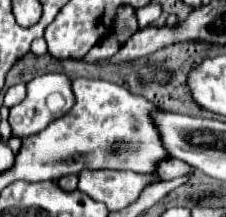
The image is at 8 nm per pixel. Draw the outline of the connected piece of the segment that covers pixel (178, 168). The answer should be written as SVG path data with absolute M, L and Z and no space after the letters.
M166 158L162 162L156 164L156 176L164 182L164 180L172 180L172 178L178 178L178 176L184 176L184 174L190 174L194 172L192 166L184 164L184 162L176 162L174 158Z

